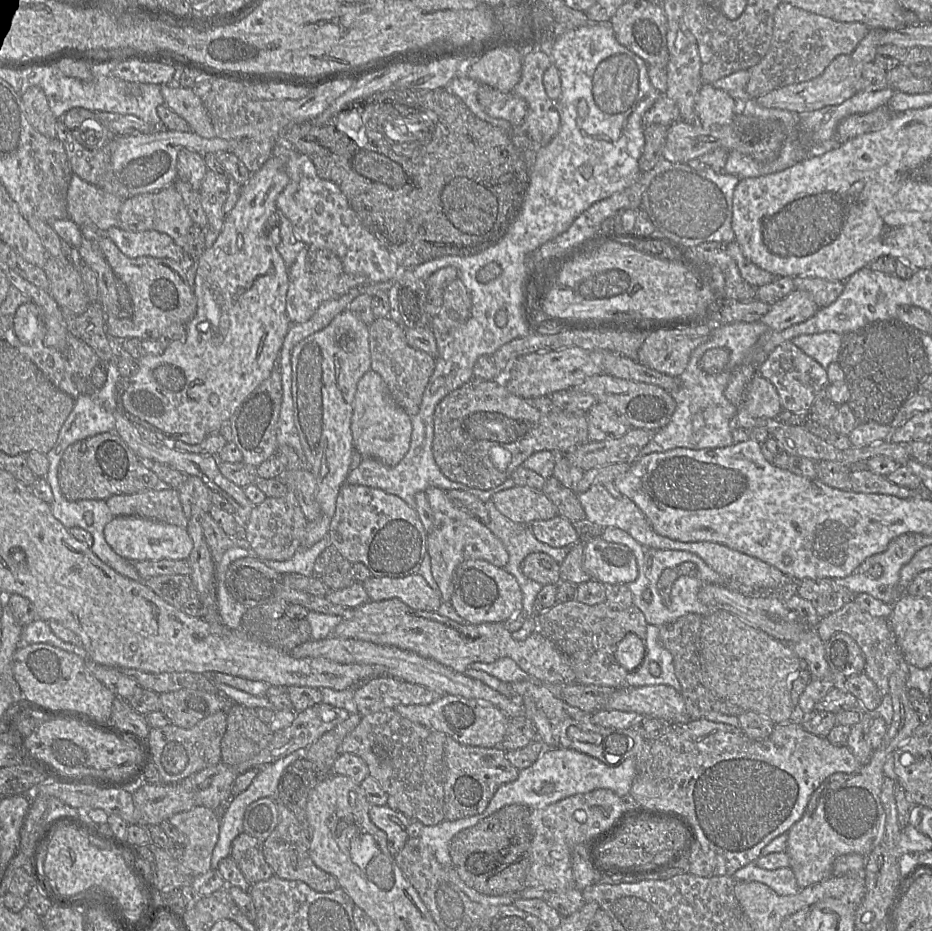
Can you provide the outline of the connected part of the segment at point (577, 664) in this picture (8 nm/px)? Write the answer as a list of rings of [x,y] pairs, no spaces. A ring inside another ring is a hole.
[[[576,600],[556,603],[551,609],[536,615],[538,617],[538,631],[549,639],[570,665],[575,682],[583,685],[608,686],[619,689],[625,686],[625,679],[632,673],[623,668],[615,658],[619,642],[627,634],[637,635],[645,644],[647,622],[643,613],[635,606],[624,610],[610,608],[605,602],[596,605],[586,605]]]

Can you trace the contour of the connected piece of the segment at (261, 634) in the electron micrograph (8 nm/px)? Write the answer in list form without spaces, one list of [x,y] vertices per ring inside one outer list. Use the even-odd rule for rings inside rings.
[[[247,608],[240,630],[250,638],[284,652],[290,652],[311,639],[311,627],[306,618],[290,619],[283,616],[271,619],[263,616],[260,608]]]

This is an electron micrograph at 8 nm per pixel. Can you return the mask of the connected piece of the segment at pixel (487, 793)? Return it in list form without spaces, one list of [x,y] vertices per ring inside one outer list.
[[[447,736],[444,743],[444,817],[454,821],[483,813],[496,790],[515,781],[519,771],[506,757],[501,746],[485,748],[464,745]]]

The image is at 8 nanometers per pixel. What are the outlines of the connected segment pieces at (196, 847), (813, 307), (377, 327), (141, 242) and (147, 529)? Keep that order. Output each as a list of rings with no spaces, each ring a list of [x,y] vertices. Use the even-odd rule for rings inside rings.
[[[194,806],[172,815],[168,821],[187,837],[184,854],[179,860],[182,867],[193,876],[211,870],[212,854],[220,832],[218,813],[205,806]]]
[[[793,290],[786,297],[772,304],[761,322],[772,331],[781,331],[813,316],[819,307],[804,290]]]
[[[390,317],[376,318],[369,326],[369,334],[371,370],[381,375],[395,403],[414,417],[436,367],[436,358],[410,346],[405,337],[405,328]]]
[[[110,227],[106,230],[106,236],[129,258],[150,256],[180,263],[183,257],[182,248],[169,235],[155,230],[129,232],[119,227]]]
[[[115,516],[104,527],[104,537],[109,546],[121,557],[138,562],[162,559],[188,559],[193,542],[186,528],[137,516]]]

